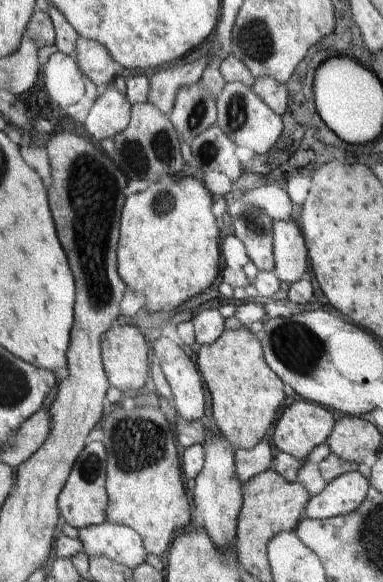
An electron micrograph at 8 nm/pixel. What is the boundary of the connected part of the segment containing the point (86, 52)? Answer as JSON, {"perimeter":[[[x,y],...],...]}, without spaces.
{"perimeter":[[[79,38],[75,40],[75,64],[81,74],[85,74],[95,86],[113,84],[119,68],[109,52],[95,40]]]}

